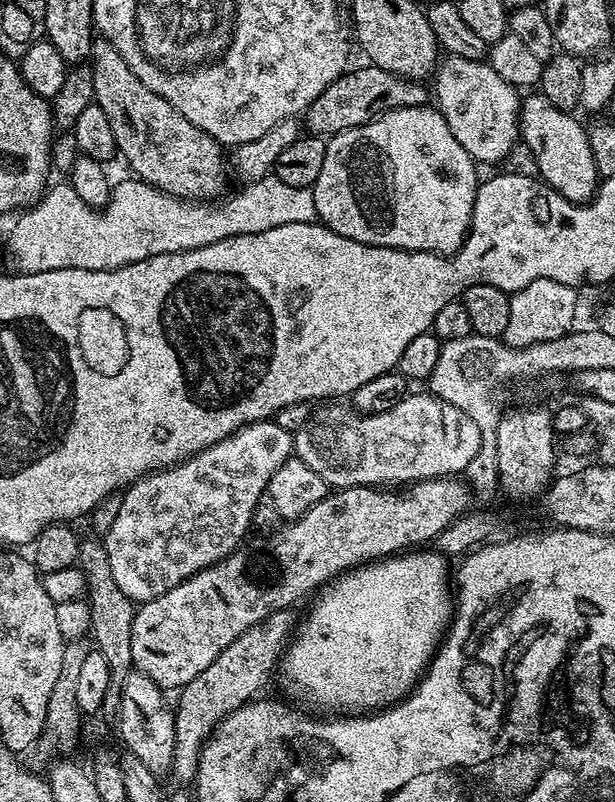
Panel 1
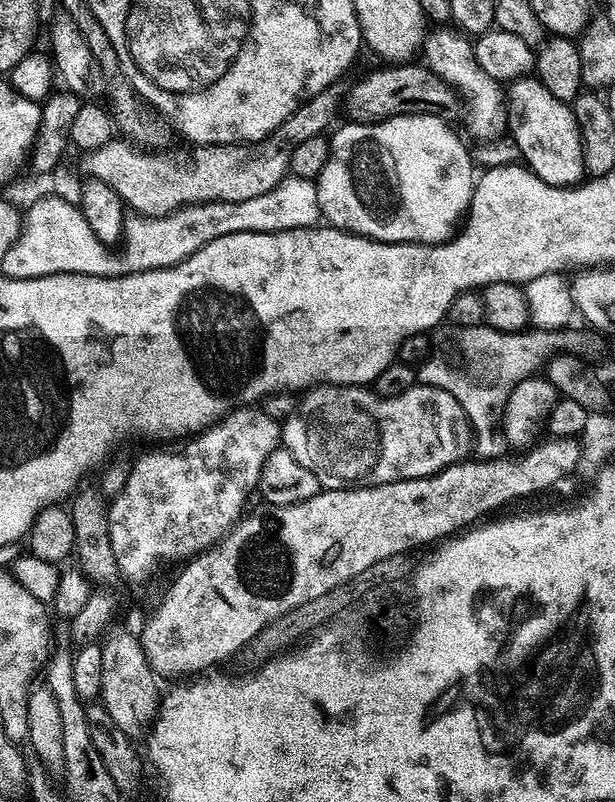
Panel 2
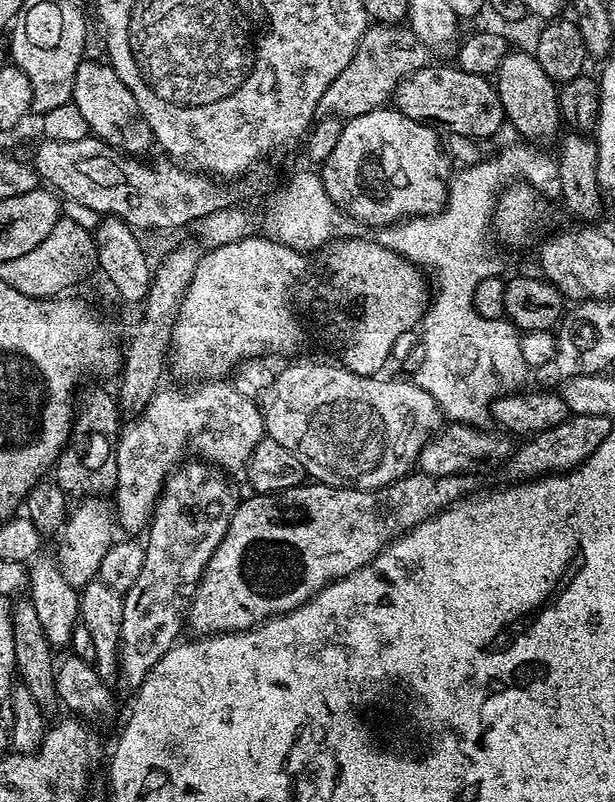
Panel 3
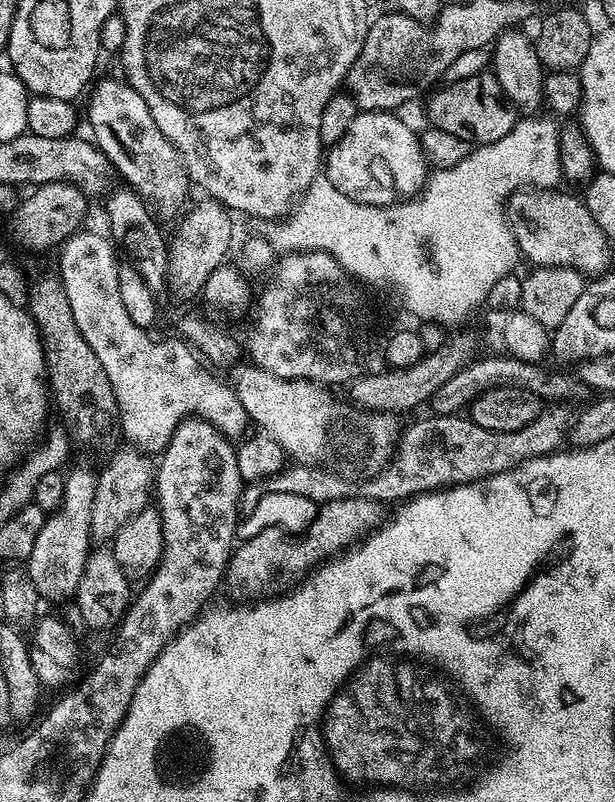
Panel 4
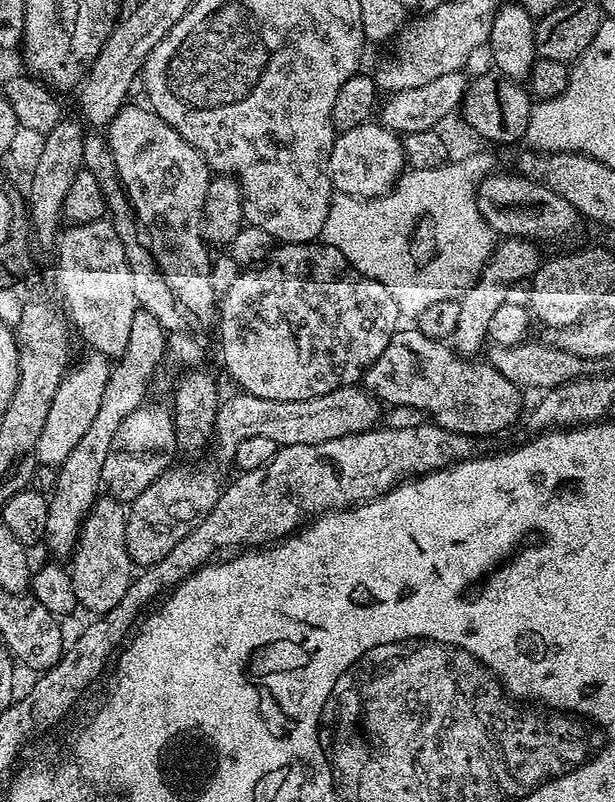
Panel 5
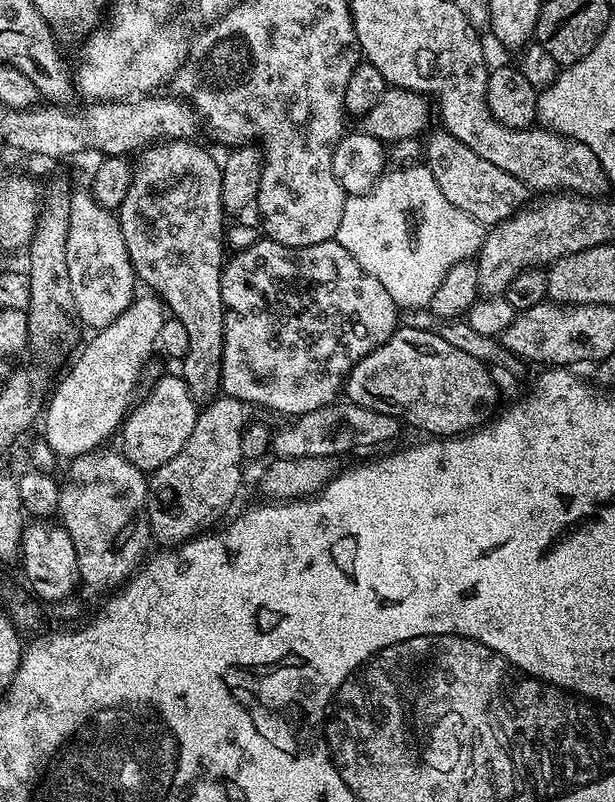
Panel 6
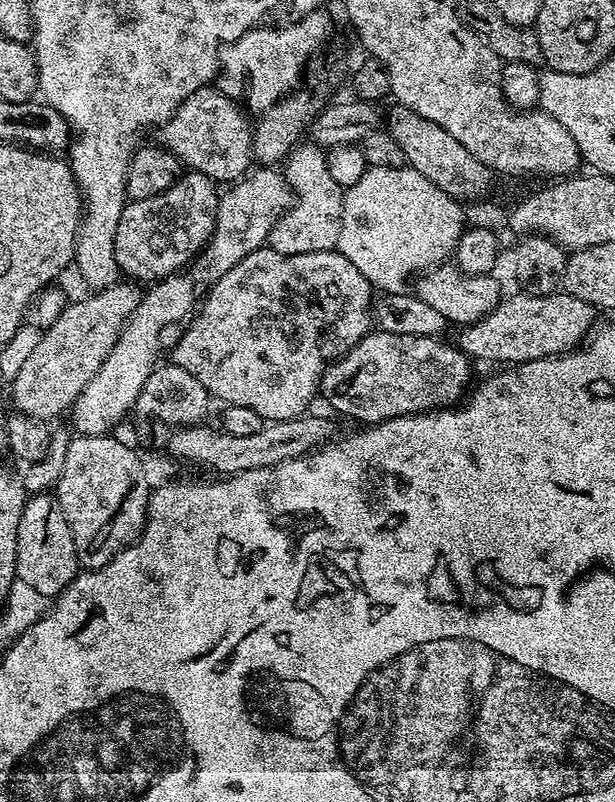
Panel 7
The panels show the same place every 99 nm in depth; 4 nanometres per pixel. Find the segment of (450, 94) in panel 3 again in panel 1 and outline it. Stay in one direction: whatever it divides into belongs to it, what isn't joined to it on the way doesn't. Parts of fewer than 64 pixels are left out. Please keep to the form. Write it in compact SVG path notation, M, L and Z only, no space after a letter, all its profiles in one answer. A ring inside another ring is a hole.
M375 66L345 71L333 84L326 86L322 94L303 113L302 120L309 133L331 138L340 132L369 124L381 112L393 112L399 108L419 108L427 105L430 92L419 80L407 80L393 72L387 72ZM353 71L353 72L352 72ZM308 123L308 124L307 124Z

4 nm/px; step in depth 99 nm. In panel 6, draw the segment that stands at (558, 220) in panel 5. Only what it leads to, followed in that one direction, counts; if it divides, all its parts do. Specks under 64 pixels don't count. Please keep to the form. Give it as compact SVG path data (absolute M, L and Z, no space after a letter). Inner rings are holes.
M431 132L427 133L428 141L423 141L422 156L430 174L434 174L434 182L438 182L438 190L446 194L446 202L454 202L458 210L470 214L485 226L502 222L525 207L530 190L522 181L514 178L514 174L506 174L506 170L498 170L494 162L478 158L478 154L470 150L470 146L458 142L458 138L454 138L449 132Z

